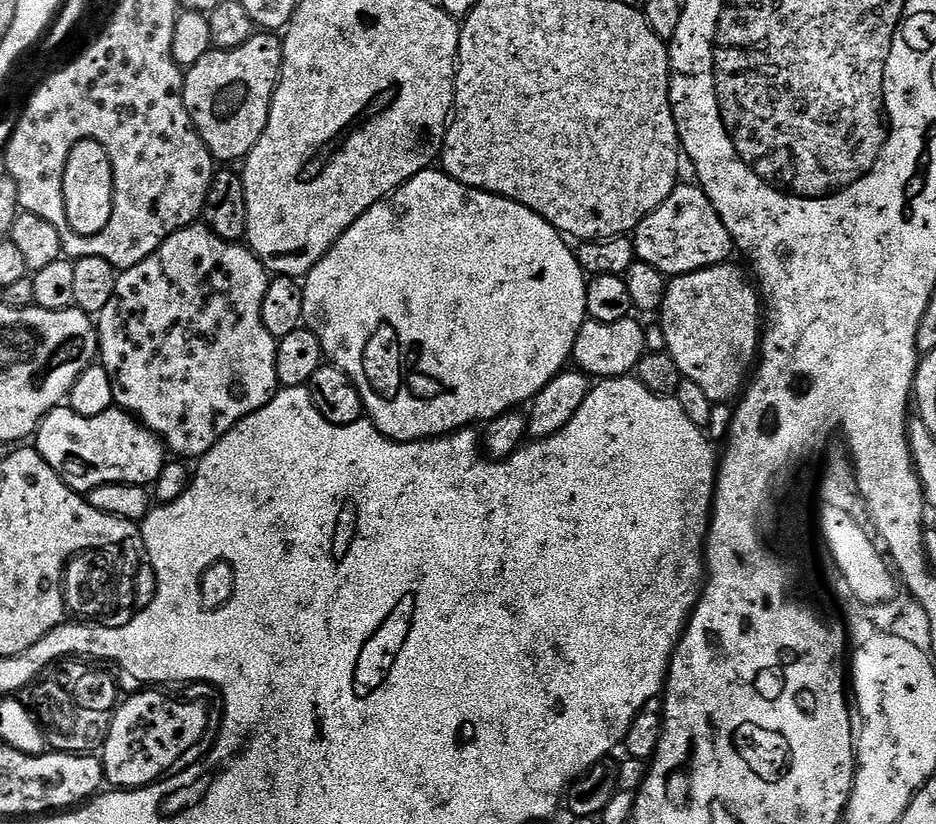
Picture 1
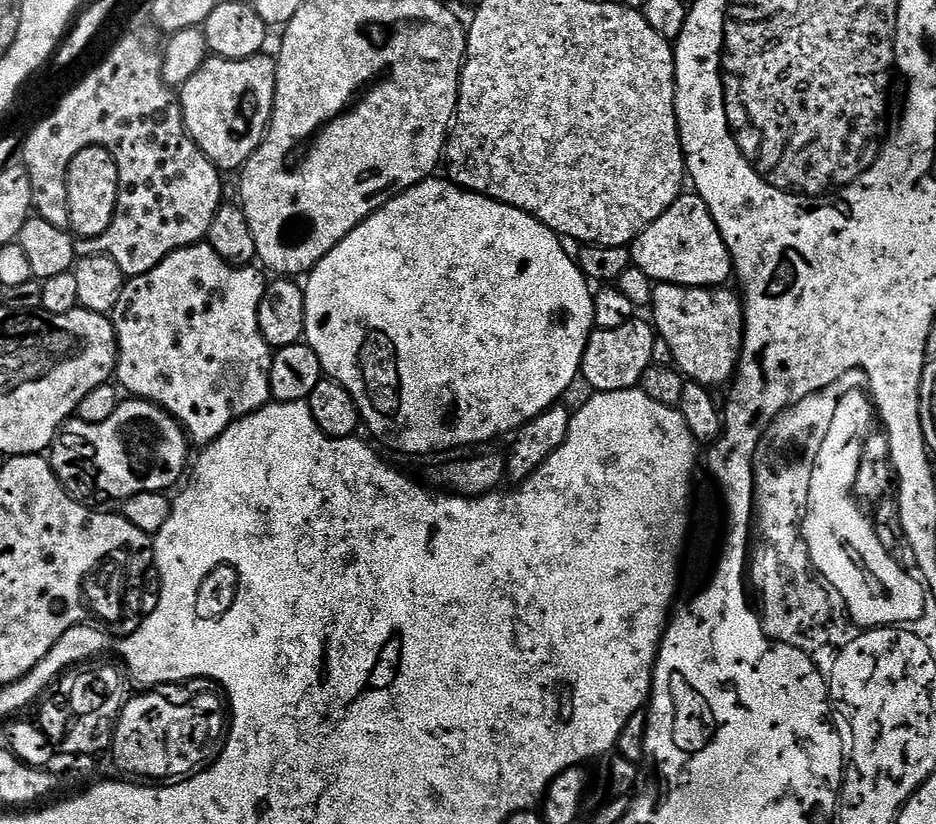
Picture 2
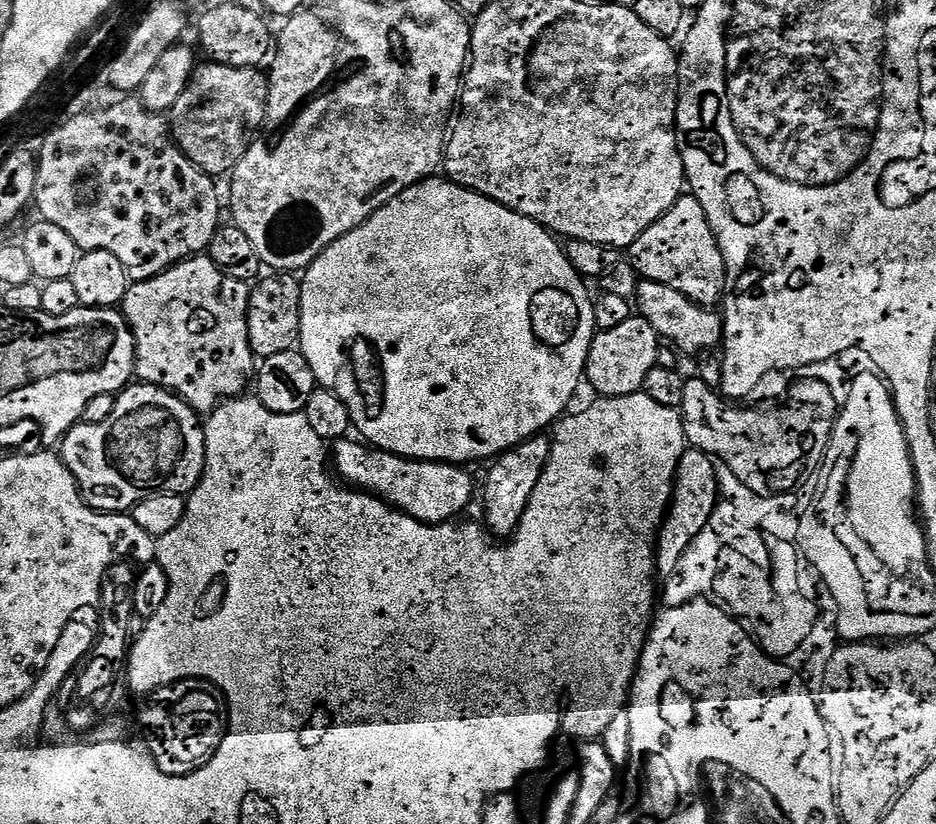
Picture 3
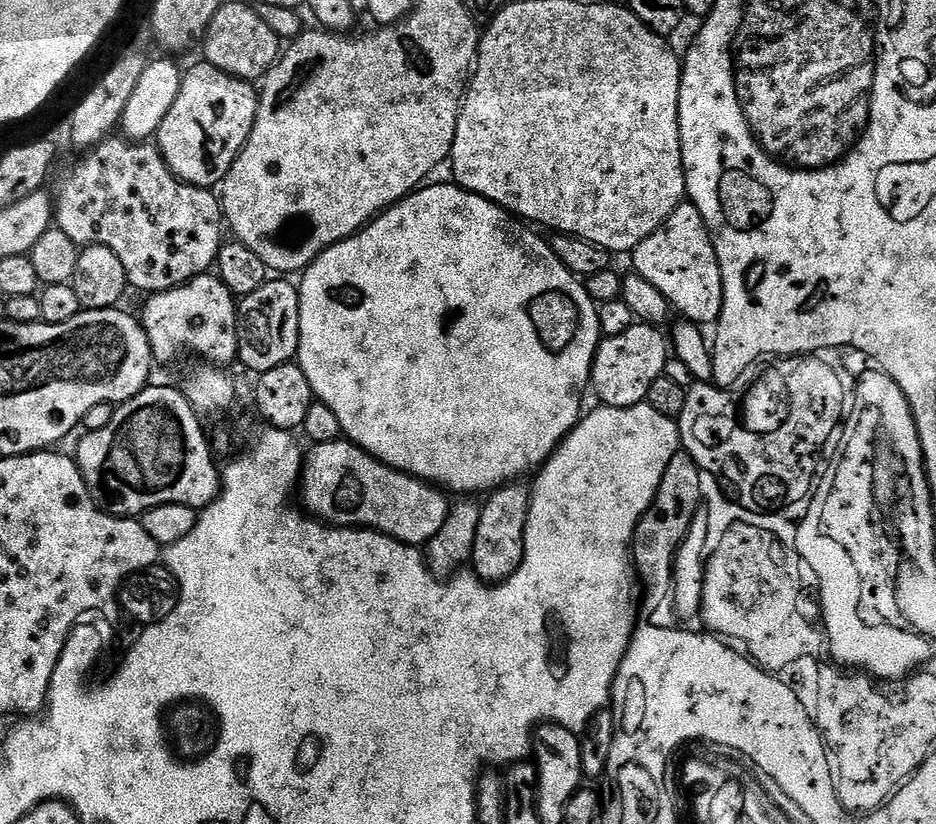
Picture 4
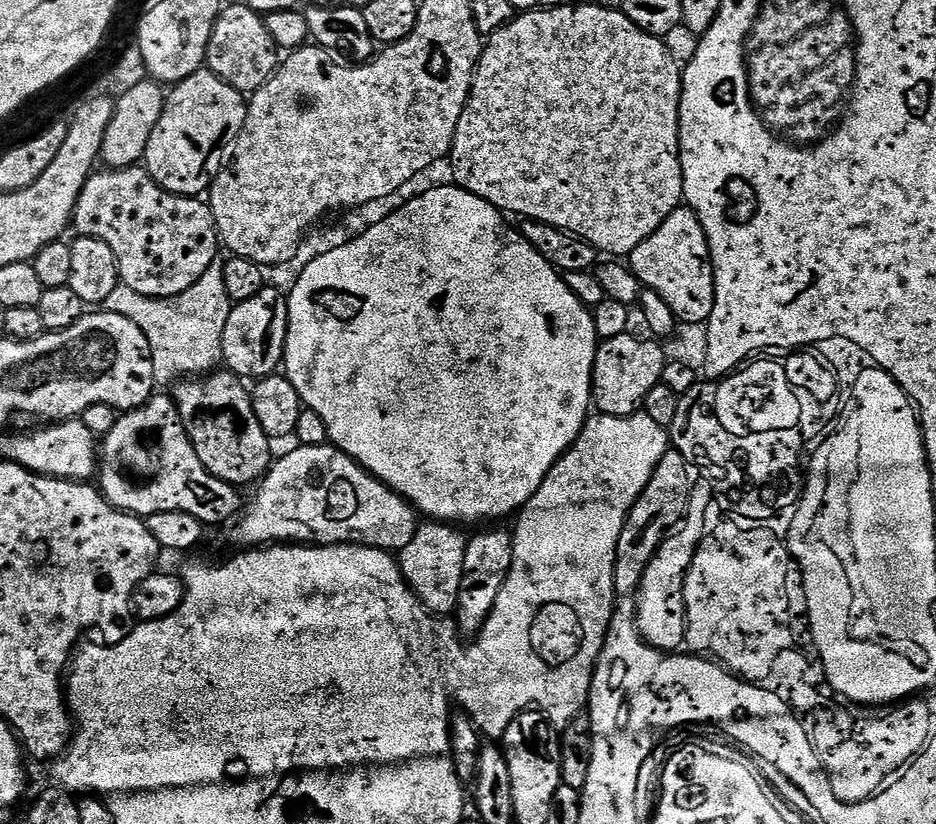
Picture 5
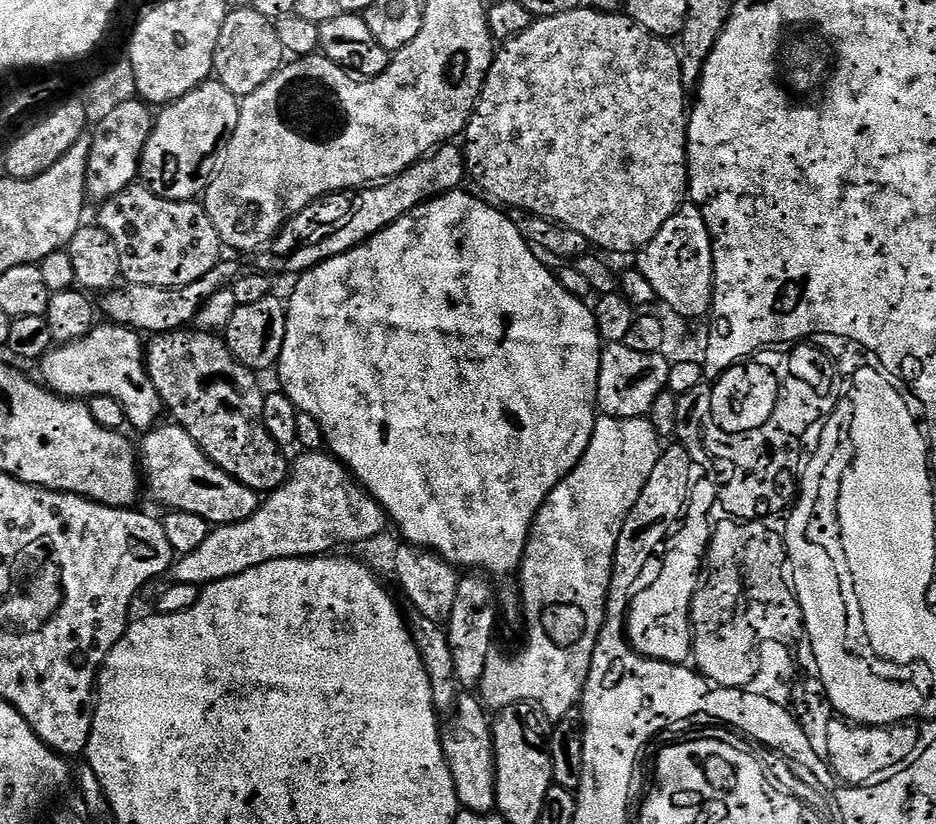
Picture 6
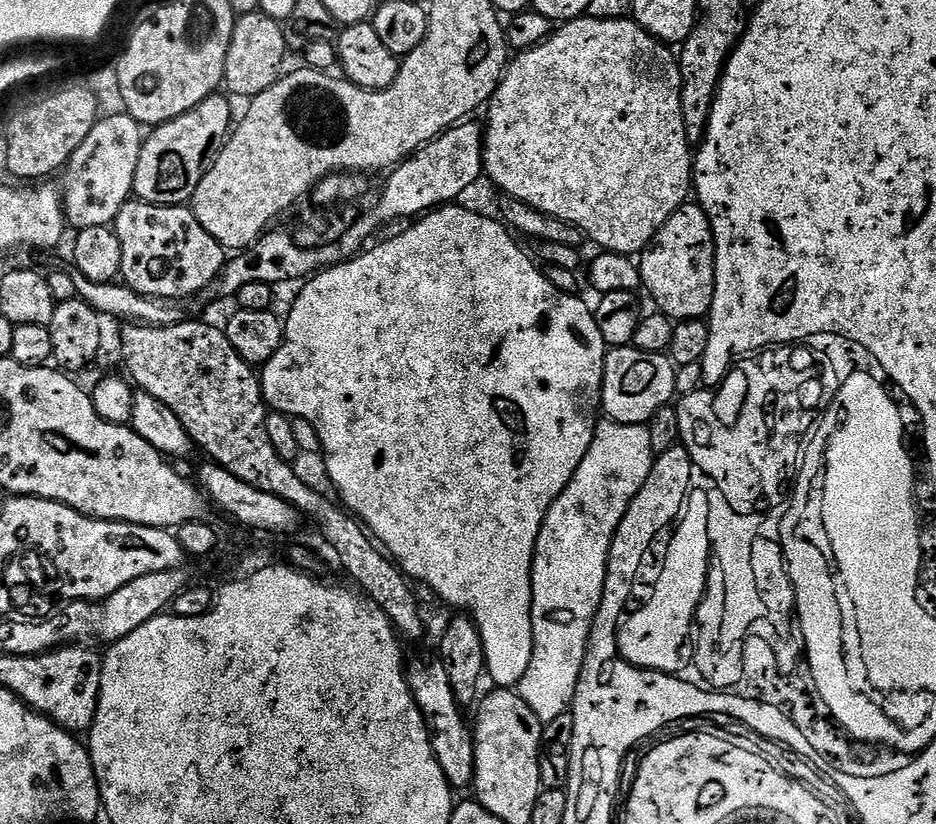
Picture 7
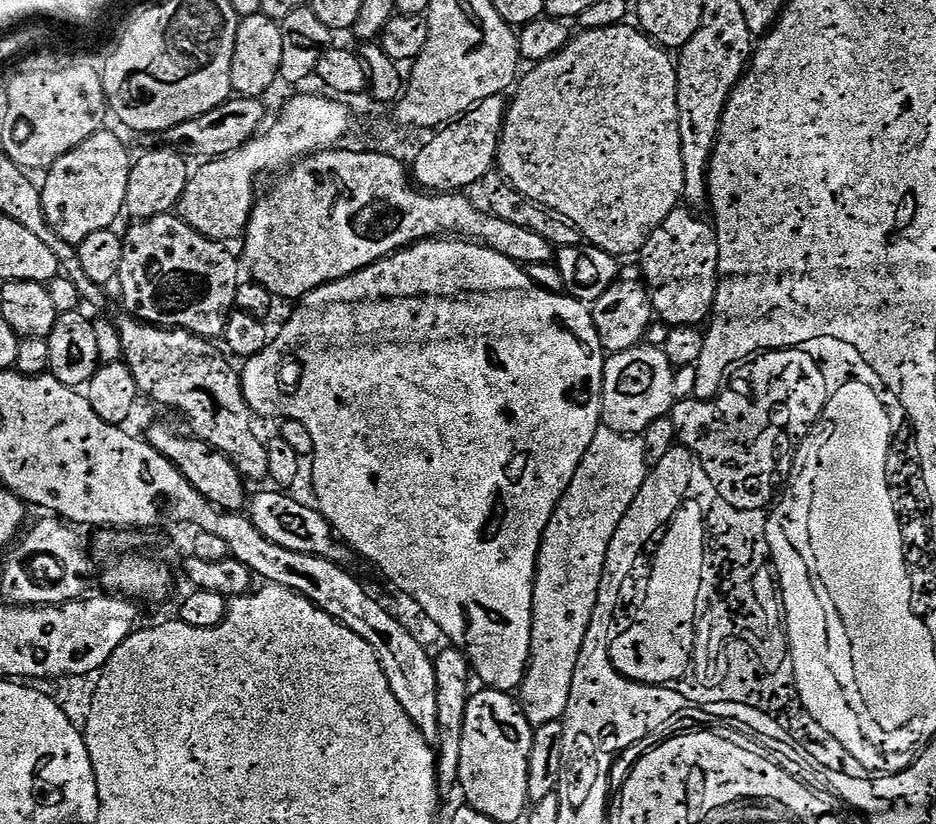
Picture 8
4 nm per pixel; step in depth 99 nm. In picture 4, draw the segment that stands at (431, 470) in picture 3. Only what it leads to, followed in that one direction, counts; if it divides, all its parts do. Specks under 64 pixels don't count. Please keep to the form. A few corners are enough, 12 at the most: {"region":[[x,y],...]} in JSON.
{"region":[[351,440],[312,444],[298,497],[315,519],[427,546],[435,484]]}

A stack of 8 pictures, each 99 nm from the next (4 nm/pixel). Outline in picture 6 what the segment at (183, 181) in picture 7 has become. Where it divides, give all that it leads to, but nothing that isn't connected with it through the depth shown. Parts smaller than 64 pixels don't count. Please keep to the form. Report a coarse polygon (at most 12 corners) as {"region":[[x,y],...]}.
{"region":[[209,78],[155,117],[140,176],[196,200],[220,169],[240,100]]}

